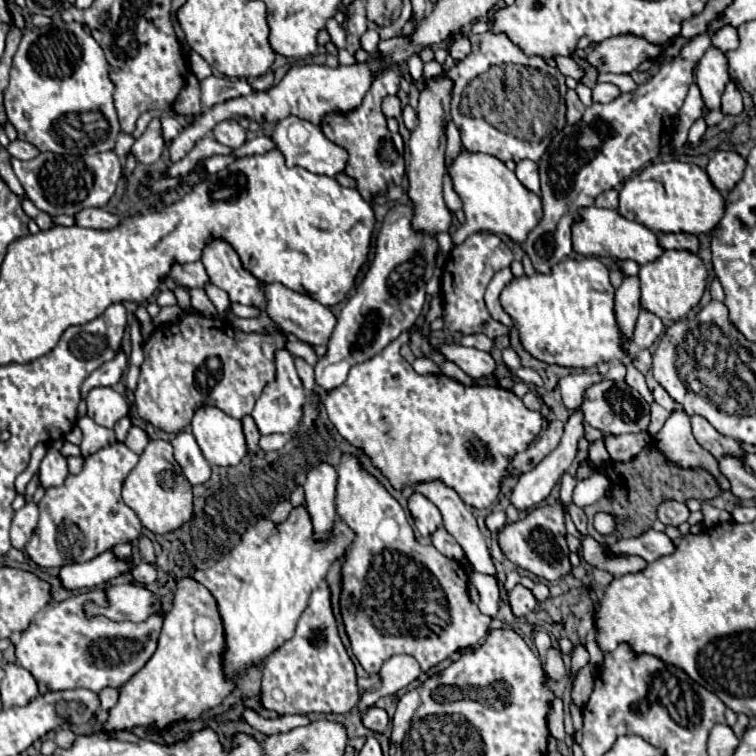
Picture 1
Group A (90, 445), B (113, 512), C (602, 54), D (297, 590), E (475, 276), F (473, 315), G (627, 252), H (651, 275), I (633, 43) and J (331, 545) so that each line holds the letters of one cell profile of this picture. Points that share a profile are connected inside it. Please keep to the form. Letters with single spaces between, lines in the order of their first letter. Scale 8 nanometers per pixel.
A
B
C I
D J
E F
G
H

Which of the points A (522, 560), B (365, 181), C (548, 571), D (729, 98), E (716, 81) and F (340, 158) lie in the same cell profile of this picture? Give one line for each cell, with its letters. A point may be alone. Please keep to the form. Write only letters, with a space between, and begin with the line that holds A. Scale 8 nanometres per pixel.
A C
B
D
E
F

